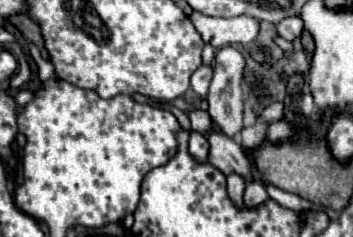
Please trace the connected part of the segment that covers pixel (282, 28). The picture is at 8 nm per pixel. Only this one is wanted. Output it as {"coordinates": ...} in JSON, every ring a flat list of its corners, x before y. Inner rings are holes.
{"coordinates":[[287,17,287,19,283,19,283,21,277,25,277,31,279,31,279,35,281,35,283,39,293,41,295,37,301,35,303,23,301,23,299,17]]}

